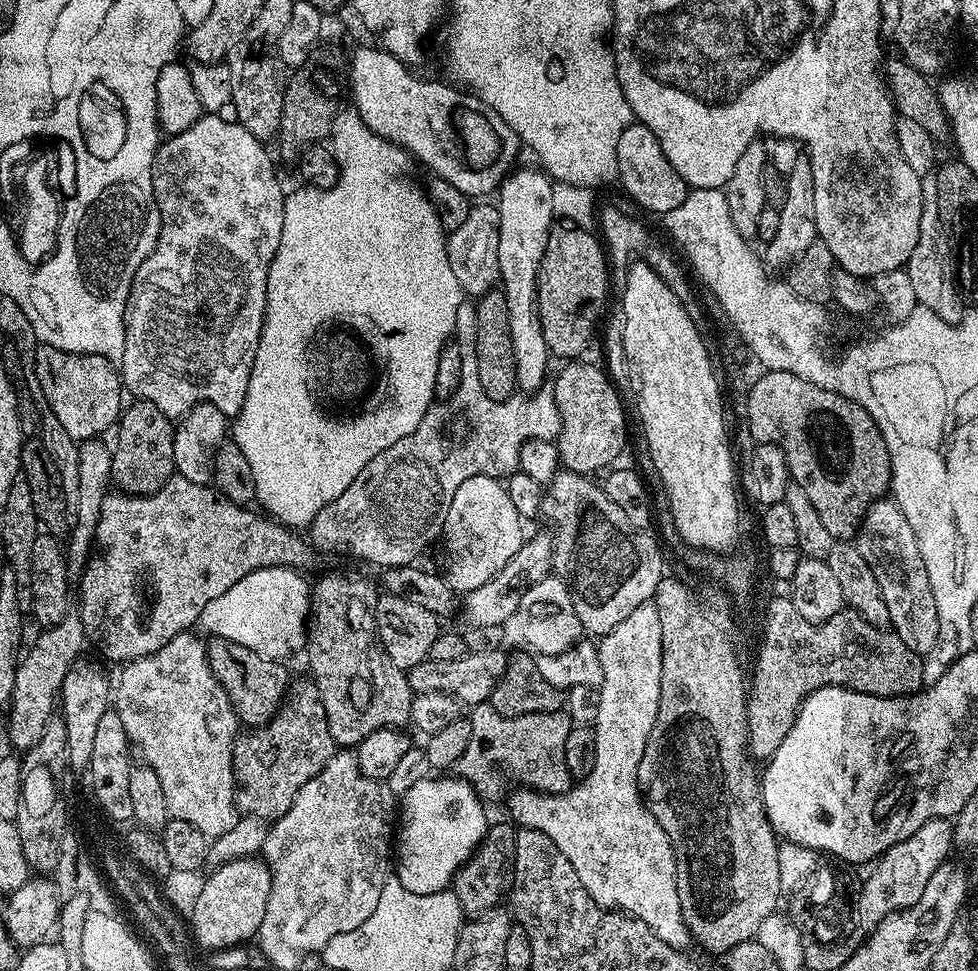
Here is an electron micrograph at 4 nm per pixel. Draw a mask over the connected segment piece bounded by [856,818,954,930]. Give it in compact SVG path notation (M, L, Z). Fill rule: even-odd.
M948 818L926 822L926 826L918 829L913 836L890 846L890 850L886 850L883 856L875 861L876 869L865 878L864 885L859 885L856 893L856 920L861 929L877 928L887 916L901 912L903 908L913 908L918 898L925 896L926 882L930 882L930 878L934 878L934 870L938 870L938 866L942 866L949 859L948 851L953 851L953 827L953 821Z

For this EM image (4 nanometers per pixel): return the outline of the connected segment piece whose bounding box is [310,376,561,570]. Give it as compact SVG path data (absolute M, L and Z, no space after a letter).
M463 376L452 396L429 406L414 434L406 434L406 438L398 438L383 448L360 471L358 478L346 486L344 493L334 498L334 502L330 502L311 520L311 543L316 546L321 544L324 548L341 548L344 552L352 551L358 559L377 564L380 570L412 564L415 556L431 540L441 539L450 502L454 502L454 494L458 486L466 482L466 478L505 478L512 473L516 474L520 467L518 455L521 454L522 442L534 437L555 441L560 432L561 416L551 387L545 386L528 395L514 394L508 402L503 402L490 398L486 390L476 388L476 380L468 384L468 376Z

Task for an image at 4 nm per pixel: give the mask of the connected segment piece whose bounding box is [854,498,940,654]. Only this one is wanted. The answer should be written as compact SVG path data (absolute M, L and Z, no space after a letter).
M881 498L873 502L854 543L870 570L874 570L874 578L878 578L878 590L882 590L886 602L891 631L902 638L910 650L921 654L932 652L940 637L934 590L930 590L930 574L926 574L926 562L922 562L922 554L918 554L914 530L910 530L910 522L906 522L906 514L902 514L895 500Z

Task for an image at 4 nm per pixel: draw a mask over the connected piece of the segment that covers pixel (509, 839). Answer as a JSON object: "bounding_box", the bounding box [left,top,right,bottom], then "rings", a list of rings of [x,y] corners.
{"bounding_box":[450,823,518,917],"rings":[[[493,823],[471,858],[459,868],[452,878],[450,888],[455,892],[460,903],[461,913],[465,917],[487,916],[489,912],[497,911],[503,905],[500,904],[503,900],[505,903],[509,899],[514,882],[518,828],[515,823],[507,823]]]}

